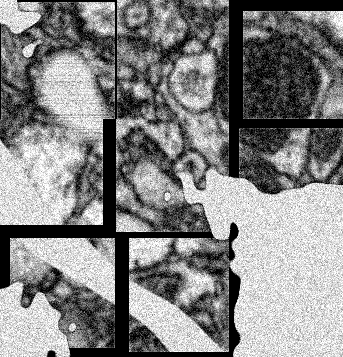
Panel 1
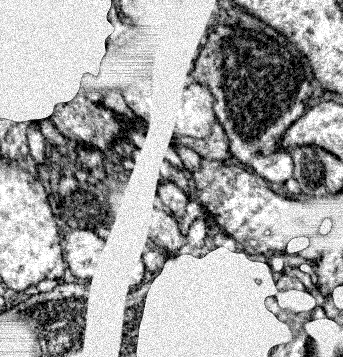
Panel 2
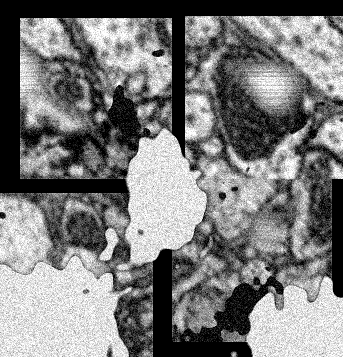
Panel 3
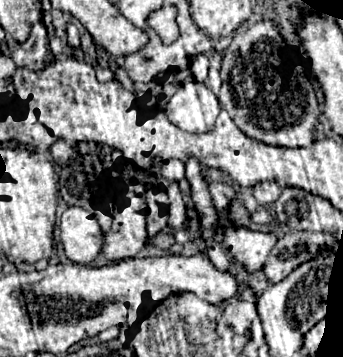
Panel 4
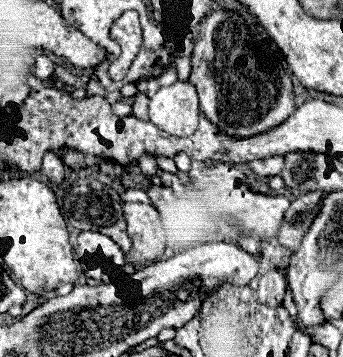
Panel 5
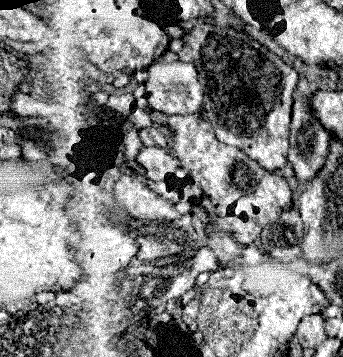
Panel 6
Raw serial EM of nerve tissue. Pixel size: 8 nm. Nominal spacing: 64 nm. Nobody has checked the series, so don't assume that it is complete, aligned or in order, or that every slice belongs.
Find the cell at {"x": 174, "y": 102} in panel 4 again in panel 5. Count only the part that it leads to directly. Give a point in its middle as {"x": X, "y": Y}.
{"x": 176, "y": 111}

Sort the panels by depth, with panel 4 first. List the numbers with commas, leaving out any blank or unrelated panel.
4, 5, 2, 3, 6, 1

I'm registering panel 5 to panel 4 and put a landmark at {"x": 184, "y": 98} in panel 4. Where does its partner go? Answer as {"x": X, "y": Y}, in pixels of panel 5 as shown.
{"x": 163, "y": 102}

